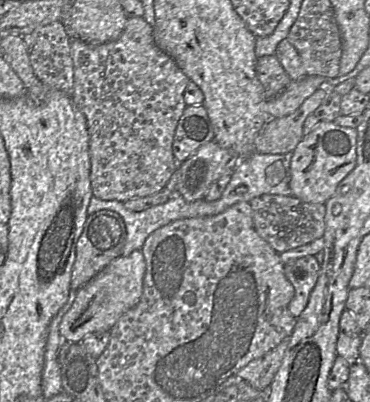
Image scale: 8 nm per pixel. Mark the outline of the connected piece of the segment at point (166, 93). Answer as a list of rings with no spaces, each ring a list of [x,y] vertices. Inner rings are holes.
[[[127,17],[122,34],[114,41],[93,44],[71,39],[71,57],[74,82],[70,96],[87,122],[93,197],[125,202],[161,191],[178,166],[172,143],[178,121],[187,107],[184,91],[189,78],[169,55],[156,46],[153,25],[143,17]]]

